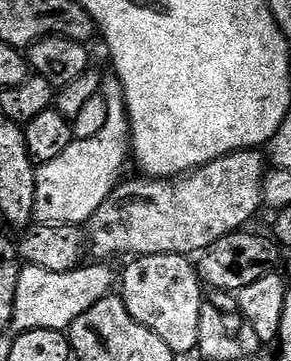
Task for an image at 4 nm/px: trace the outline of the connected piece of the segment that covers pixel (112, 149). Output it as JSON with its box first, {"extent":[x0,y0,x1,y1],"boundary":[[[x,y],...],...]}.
{"extent":[34,125,131,226],"boundary":[[[112,125],[105,126],[102,131],[95,132],[95,136],[90,138],[77,138],[67,148],[67,152],[62,152],[61,155],[55,156],[55,160],[50,162],[43,162],[37,166],[37,179],[35,180],[35,212],[34,219],[38,223],[47,226],[81,226],[88,223],[91,216],[95,216],[95,212],[99,212],[99,204],[103,204],[103,200],[107,200],[107,196],[111,196],[111,192],[117,189],[119,183],[122,181],[123,175],[121,173],[125,170],[125,161],[128,163],[131,158],[131,143],[126,133],[113,134],[114,127]]]}

